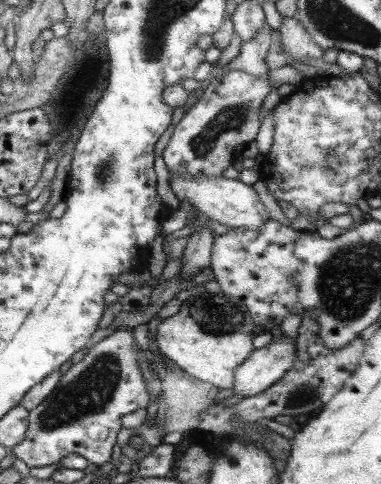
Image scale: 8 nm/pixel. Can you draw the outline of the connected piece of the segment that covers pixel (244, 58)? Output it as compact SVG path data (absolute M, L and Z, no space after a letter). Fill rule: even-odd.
M264 23L256 36L242 42L239 53L228 63L229 70L241 70L255 77L268 75L263 58L270 44L270 30L268 24Z

